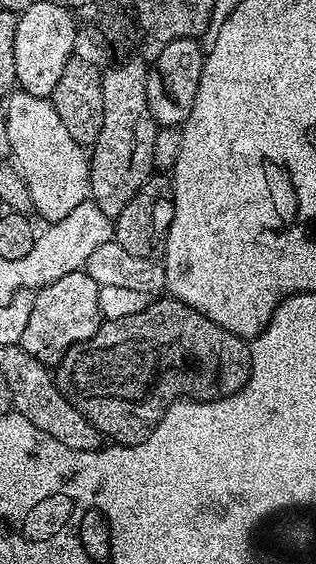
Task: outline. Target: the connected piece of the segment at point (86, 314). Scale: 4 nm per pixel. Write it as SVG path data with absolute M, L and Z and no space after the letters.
M86 272L62 275L62 279L36 293L34 311L30 315L30 323L26 323L26 331L22 331L19 344L30 355L34 355L34 359L45 363L59 362L65 353L83 341L89 341L100 329L100 293L102 286L94 283L94 279L90 279Z

